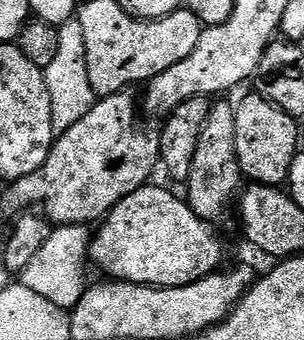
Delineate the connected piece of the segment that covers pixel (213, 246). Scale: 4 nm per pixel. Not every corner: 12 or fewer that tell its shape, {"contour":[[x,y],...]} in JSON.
{"contour":[[137,188],[90,261],[134,286],[216,273],[223,242],[180,195]]}

